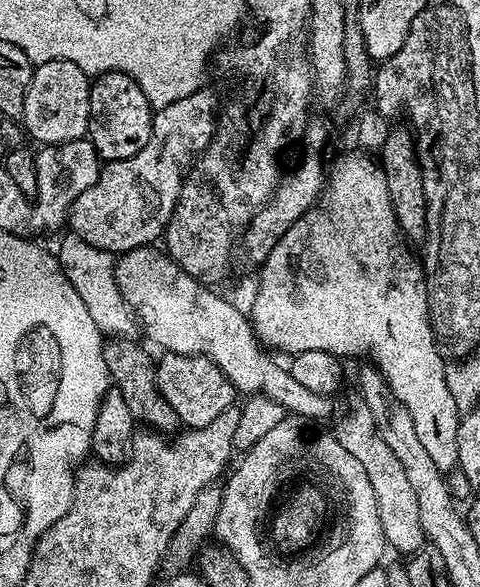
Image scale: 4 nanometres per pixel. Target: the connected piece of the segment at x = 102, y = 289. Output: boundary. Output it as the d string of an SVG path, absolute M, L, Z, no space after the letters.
M68 234L60 244L58 259L70 286L78 290L78 298L86 302L86 310L90 310L90 318L108 338L128 338L132 328L128 325L130 309L122 294L116 289L116 274L114 271L113 253L104 252L100 248L90 246L81 236Z

